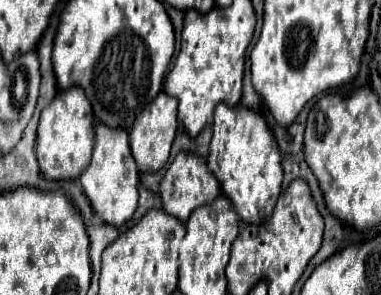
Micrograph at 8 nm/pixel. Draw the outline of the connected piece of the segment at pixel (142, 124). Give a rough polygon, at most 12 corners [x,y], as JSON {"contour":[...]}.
{"contour":[[166,91],[136,117],[130,149],[138,171],[166,165],[178,101]]}

